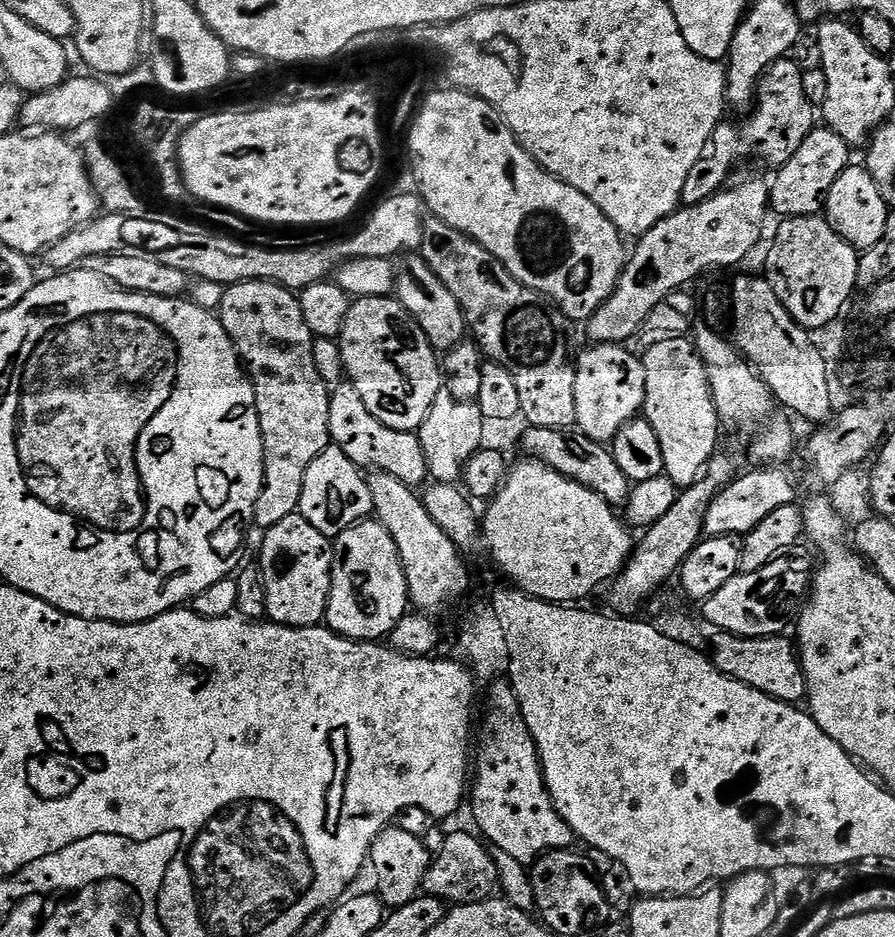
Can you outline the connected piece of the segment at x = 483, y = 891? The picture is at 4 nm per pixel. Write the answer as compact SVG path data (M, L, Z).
M452 832L444 840L444 845L432 858L432 865L424 875L423 891L452 906L479 904L497 891L496 864L492 861L489 845L479 835L468 832Z

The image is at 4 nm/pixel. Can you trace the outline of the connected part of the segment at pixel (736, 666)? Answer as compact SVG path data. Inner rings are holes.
M716 632L713 637L710 659L722 674L770 698L785 700L790 705L795 705L805 699L804 671L800 665L797 649L787 635L745 638L729 632Z

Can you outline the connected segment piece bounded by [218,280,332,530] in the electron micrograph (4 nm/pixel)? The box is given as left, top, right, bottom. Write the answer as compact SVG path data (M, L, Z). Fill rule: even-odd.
M272 280L227 285L218 315L256 388L256 409L264 443L264 488L258 494L254 524L260 530L267 530L278 526L282 518L297 515L306 470L310 470L310 462L314 462L318 454L330 447L330 386L322 374L318 374L318 366L314 366L314 337L310 326L306 326L306 318L302 318L300 298L293 289L283 288Z

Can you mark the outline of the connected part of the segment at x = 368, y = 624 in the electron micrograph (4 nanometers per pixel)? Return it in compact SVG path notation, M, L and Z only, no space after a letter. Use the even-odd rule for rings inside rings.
M369 518L350 526L341 536L335 537L326 613L327 627L337 632L339 636L345 636L351 640L380 642L391 637L394 626L398 626L398 622L406 615L409 608L406 574L400 561L398 546L394 546L394 538L390 538L390 530L386 530L386 526L382 526L375 518Z

